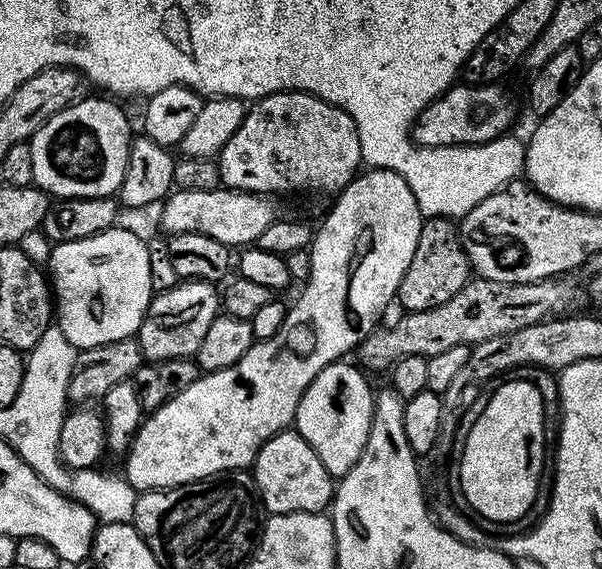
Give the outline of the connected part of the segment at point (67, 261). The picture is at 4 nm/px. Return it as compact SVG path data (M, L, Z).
M115 226L95 236L51 247L48 272L50 268L52 296L56 301L56 325L77 350L95 348L117 340L129 340L137 333L142 319L146 317L154 292L148 262L150 249L145 239L141 240L136 233L122 227Z

